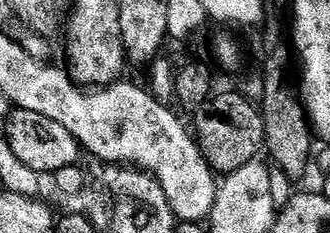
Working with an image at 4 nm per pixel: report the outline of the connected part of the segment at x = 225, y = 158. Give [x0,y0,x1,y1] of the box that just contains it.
[192,94,265,174]

